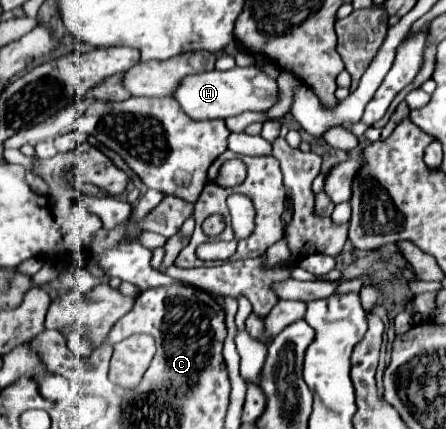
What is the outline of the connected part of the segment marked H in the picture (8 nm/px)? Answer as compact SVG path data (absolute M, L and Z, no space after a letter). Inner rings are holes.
M233 67L229 71L207 71L195 73L181 79L177 85L173 99L179 103L185 115L193 121L207 119L227 119L239 115L243 111L269 111L277 99L277 81L263 75L263 71L255 71L255 67Z

